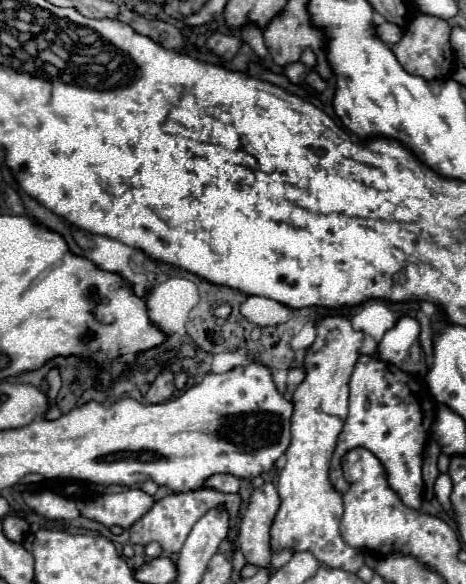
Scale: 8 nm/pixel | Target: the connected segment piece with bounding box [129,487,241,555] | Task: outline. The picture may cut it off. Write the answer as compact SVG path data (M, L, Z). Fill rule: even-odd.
M203 487L203 489L197 489L197 491L187 491L187 493L173 493L173 495L167 495L165 499L161 501L155 501L155 505L129 529L129 535L131 535L131 543L137 543L137 545L149 545L151 541L157 541L165 553L169 555L175 555L179 553L179 549L183 547L191 527L199 521L199 517L203 517L209 509L215 509L215 507L225 507L227 513L229 513L229 532L223 543L220 544L219 551L223 555L227 555L231 549L235 549L237 545L237 535L239 535L239 509L241 509L241 495L235 493L221 493L217 489L209 489L209 487Z

